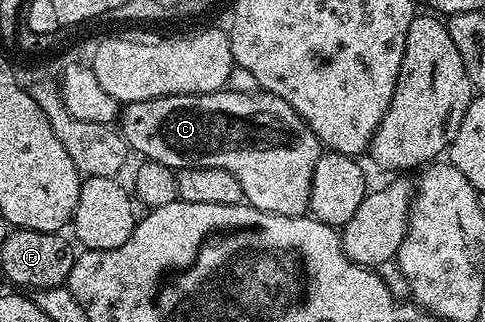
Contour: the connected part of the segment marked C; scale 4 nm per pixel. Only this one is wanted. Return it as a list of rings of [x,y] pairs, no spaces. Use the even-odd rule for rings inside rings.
[[[222,90],[198,96],[160,96],[124,105],[119,117],[119,131],[130,149],[136,155],[138,152],[138,157],[154,160],[168,168],[227,170],[227,174],[239,182],[241,195],[252,208],[280,216],[304,216],[308,213],[311,174],[315,162],[319,162],[323,145],[311,126],[307,126],[307,122],[303,122],[300,114],[287,106],[283,98],[260,90],[251,94]]]

